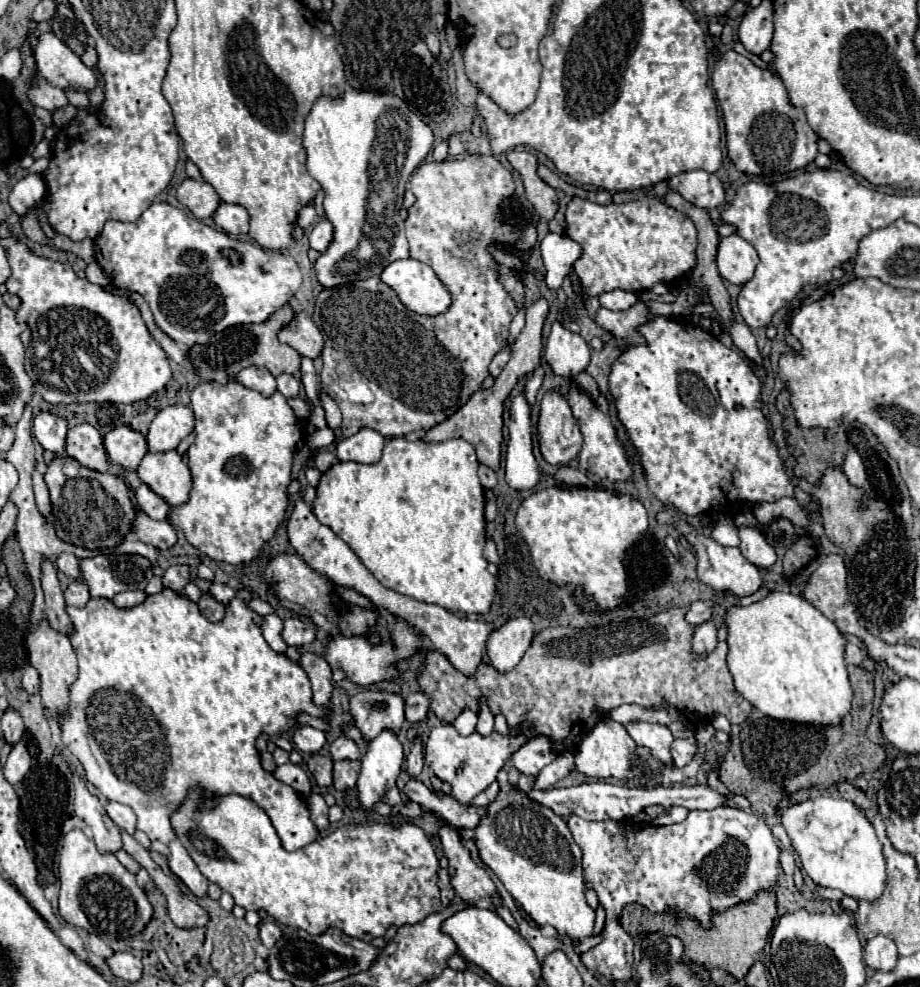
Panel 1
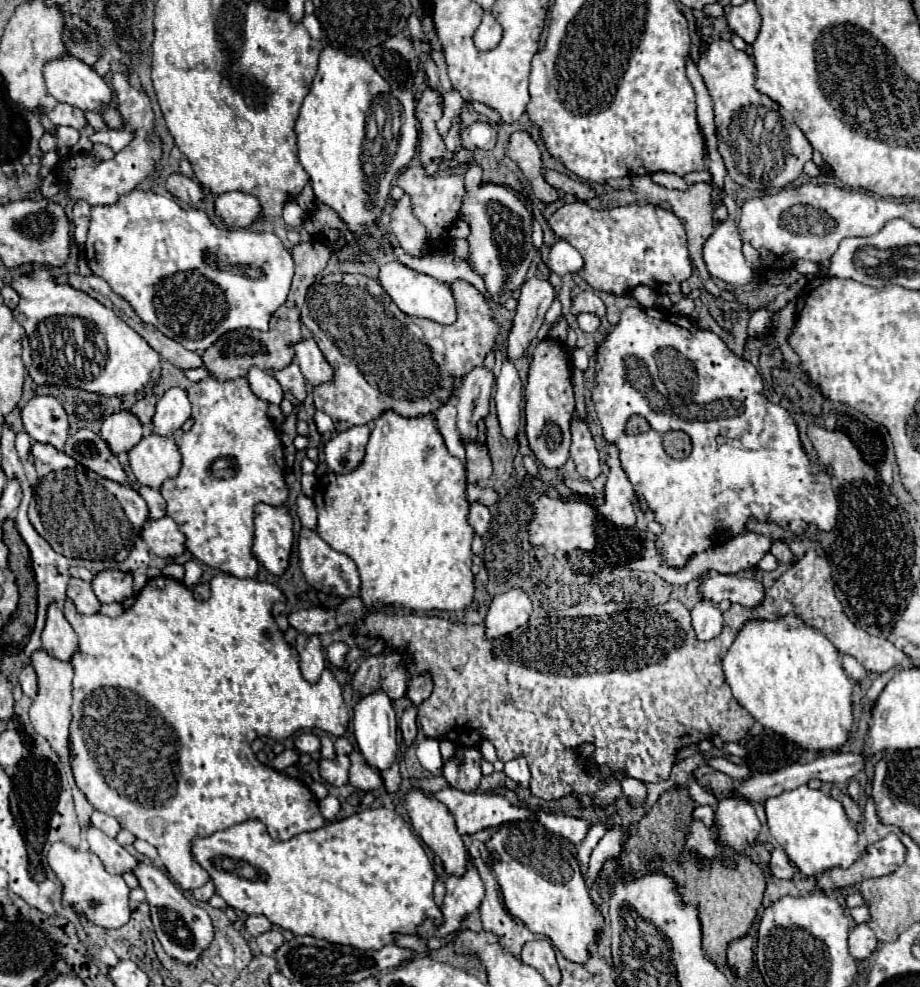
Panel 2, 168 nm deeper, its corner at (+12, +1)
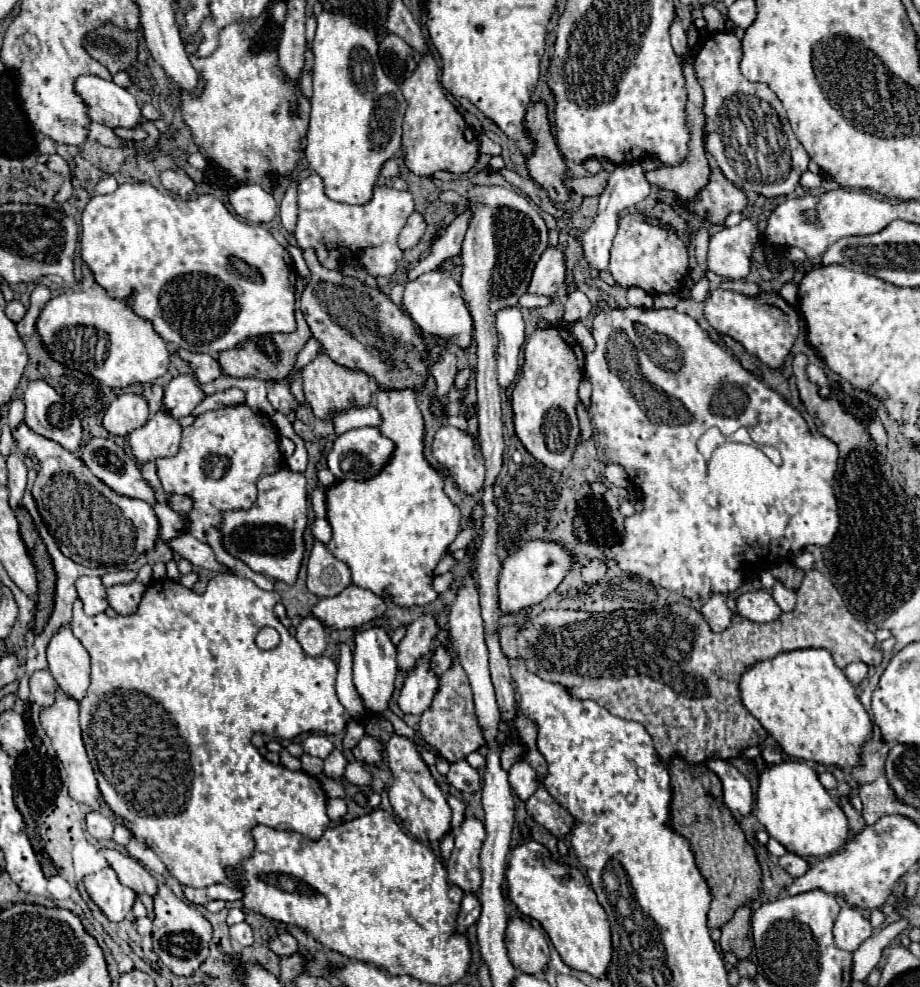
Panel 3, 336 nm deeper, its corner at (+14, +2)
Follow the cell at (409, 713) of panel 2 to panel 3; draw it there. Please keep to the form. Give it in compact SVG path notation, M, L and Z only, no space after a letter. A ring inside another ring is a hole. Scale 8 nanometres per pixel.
M432 652L420 656L414 668L406 674L406 680L398 698L398 706L404 714L422 714L432 704L432 698L438 690L438 676L430 668L430 658L432 658Z

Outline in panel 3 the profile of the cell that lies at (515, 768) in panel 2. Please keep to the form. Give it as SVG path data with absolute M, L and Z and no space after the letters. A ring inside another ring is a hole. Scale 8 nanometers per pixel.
M526 762L514 764L508 774L510 774L510 786L520 800L528 800L540 786L536 772Z

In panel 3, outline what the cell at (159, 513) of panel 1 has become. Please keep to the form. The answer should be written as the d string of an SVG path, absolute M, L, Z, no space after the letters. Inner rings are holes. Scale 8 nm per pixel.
M172 494L172 496L168 498L168 504L170 504L170 508L172 508L174 512L182 514L182 512L188 512L188 510L192 508L192 498L188 498L188 496L178 496L178 494Z

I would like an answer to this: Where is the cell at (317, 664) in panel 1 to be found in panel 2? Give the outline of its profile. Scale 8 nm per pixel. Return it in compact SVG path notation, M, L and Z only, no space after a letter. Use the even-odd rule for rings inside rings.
M298 635L296 639L296 651L300 655L300 671L302 677L308 683L316 683L322 675L322 671L326 669L326 661L322 655L322 647L320 647L320 639L318 635Z

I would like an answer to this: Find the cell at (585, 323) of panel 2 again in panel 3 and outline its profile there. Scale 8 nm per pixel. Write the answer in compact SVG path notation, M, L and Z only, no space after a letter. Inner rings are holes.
M578 321L574 325L572 334L586 354L595 349L595 341L592 337L592 334L581 321Z

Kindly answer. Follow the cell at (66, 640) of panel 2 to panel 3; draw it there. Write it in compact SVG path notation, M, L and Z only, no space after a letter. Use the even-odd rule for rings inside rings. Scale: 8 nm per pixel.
M60 628L48 644L48 664L60 690L80 702L90 686L90 656L70 628Z

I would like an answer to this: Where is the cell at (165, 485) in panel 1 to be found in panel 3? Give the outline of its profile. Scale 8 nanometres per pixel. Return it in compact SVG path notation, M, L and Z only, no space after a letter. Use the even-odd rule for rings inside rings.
M158 410L142 428L128 434L128 444L140 464L158 460L160 456L174 456L178 452L182 428L168 410Z

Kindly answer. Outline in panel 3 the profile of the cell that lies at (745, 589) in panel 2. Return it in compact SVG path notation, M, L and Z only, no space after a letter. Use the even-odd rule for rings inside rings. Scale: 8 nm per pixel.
M766 590L746 592L736 600L736 604L738 604L738 614L740 616L744 616L752 622L758 622L758 624L774 622L782 614L780 606L774 602L772 594L766 592Z

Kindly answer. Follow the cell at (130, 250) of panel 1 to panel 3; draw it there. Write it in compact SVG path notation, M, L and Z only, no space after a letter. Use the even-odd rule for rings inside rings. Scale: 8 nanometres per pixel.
M134 182L134 184L122 184L118 186L116 192L112 194L98 194L94 196L84 214L82 214L82 236L80 236L80 254L82 262L90 268L94 280L106 288L112 296L116 298L126 298L136 290L136 296L132 298L132 308L136 314L144 316L146 320L152 320L156 332L172 346L184 348L190 352L206 352L210 356L218 356L222 350L230 350L240 346L244 340L254 338L254 336L264 336L264 334L276 334L276 332L294 332L296 330L296 318L294 318L294 306L296 306L296 270L290 254L286 252L284 246L280 246L272 234L260 226L260 224L248 224L234 216L218 198L206 194L198 196L194 200L176 200L168 196L166 192L156 190L148 182Z

